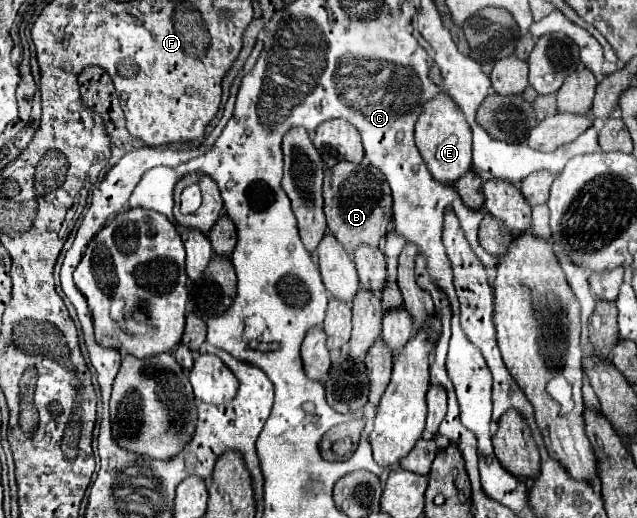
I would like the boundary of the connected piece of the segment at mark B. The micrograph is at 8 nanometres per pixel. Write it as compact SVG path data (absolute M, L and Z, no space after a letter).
M346 160L338 162L324 172L324 212L328 230L348 252L360 244L378 246L392 220L392 196L384 174L374 166L352 164Z

